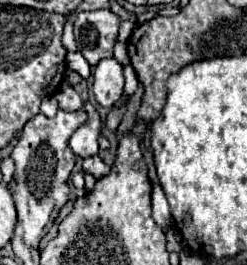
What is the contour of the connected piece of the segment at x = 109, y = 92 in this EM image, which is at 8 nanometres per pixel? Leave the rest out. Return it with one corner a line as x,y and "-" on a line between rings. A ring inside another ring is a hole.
112,57
112,59
102,59
94,71
94,95
96,101
102,107
112,107
120,97
124,89
124,75
122,75
122,65

